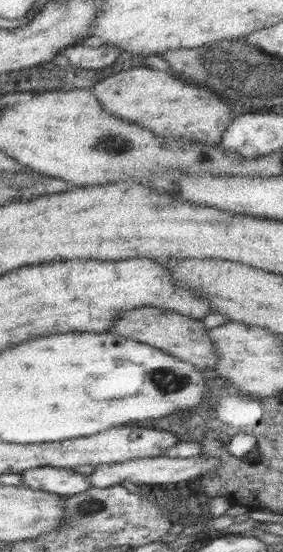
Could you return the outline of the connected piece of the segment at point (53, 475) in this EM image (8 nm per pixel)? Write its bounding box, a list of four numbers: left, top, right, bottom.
[21,467,89,496]

